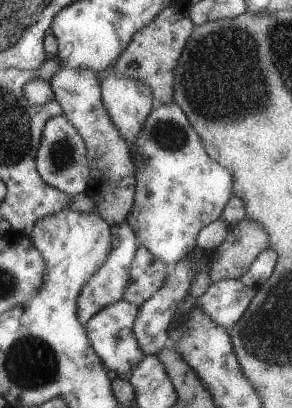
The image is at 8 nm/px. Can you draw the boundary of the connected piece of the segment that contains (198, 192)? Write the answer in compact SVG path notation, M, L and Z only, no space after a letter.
M175 104L154 107L134 139L135 197L127 224L144 247L174 267L197 247L200 230L221 218L233 194L233 176L213 161L184 111Z

